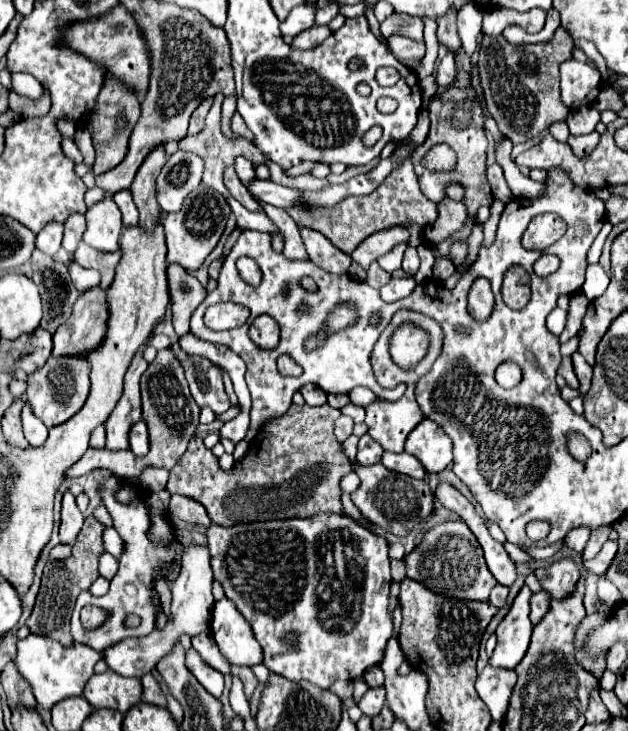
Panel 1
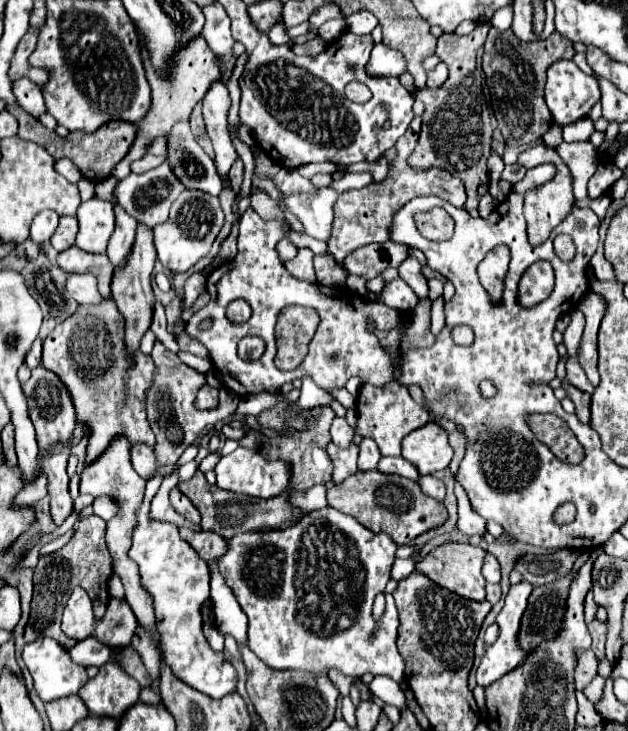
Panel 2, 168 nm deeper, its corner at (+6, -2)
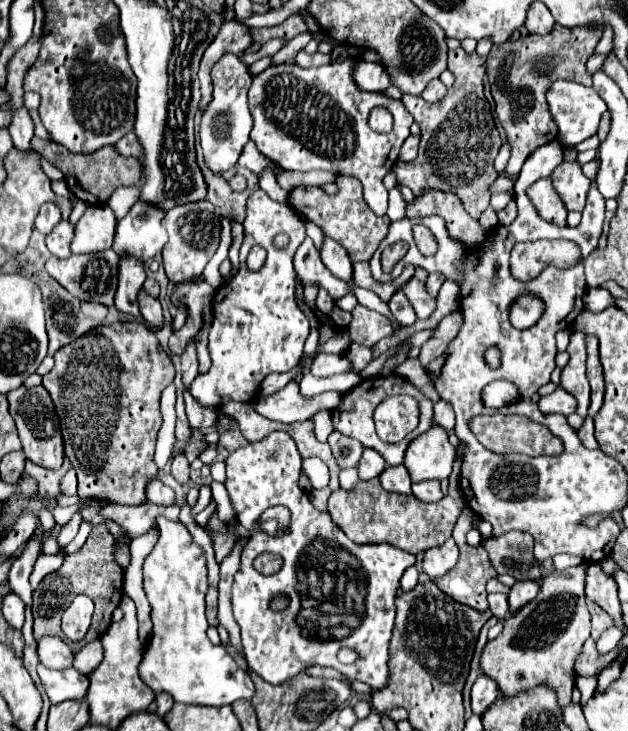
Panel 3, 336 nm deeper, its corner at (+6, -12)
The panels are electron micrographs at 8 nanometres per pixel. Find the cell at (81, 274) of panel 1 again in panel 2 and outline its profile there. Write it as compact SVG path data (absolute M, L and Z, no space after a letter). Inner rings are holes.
M70 274L66 282L66 290L78 304L98 304L102 296L96 290L96 282L92 274Z

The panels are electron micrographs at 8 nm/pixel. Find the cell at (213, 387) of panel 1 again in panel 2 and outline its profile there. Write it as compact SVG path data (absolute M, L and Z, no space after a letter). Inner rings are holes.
M208 384L202 386L202 390L198 390L194 406L198 410L214 410L218 406L218 388L212 388Z

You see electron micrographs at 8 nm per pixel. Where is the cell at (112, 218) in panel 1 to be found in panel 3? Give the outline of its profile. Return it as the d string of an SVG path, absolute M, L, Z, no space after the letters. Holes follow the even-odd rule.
M106 204L88 206L76 224L76 236L72 240L72 254L102 252L112 248L116 218Z

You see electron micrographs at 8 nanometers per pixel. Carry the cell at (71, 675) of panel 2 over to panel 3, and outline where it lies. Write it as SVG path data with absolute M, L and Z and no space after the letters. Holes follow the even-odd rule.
M38 664L38 676L52 704L60 704L64 700L84 700L88 692L88 676L74 668L52 670Z

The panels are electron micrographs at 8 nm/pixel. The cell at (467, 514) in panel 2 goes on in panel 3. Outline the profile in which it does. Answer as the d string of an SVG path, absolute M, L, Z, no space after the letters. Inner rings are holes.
M448 540L446 544L442 546L436 546L436 548L430 548L424 552L424 572L434 580L434 578L440 578L444 574L440 574L442 568L450 570L454 564L456 564L456 556L458 556L458 546L454 540Z

